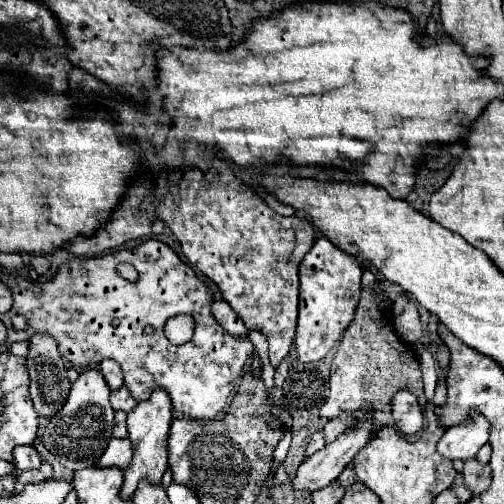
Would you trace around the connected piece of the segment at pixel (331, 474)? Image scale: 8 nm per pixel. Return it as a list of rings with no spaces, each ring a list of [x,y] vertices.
[[[370,416],[354,420],[354,426],[348,432],[344,432],[344,436],[308,456],[300,464],[296,476],[292,478],[292,488],[316,492],[334,482],[346,468],[346,464],[352,462],[352,458],[368,444],[370,426],[372,426]]]

